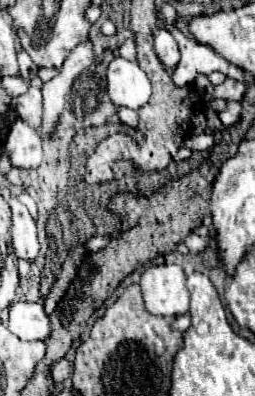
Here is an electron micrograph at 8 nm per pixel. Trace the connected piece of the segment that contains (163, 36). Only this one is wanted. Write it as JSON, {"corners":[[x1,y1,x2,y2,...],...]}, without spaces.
{"corners":[[157,26,153,30,153,50,157,54,157,58,167,66,167,68,175,68,179,64,179,46,175,42,175,38,163,28,163,26]]}

